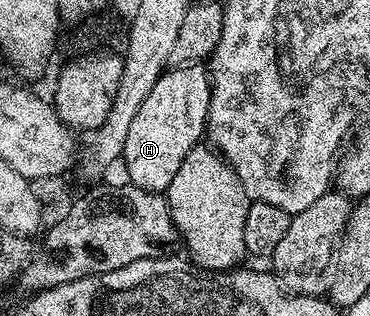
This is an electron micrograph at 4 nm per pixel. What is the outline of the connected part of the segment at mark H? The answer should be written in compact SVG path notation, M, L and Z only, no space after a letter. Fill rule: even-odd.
M201 65L174 66L161 74L159 81L155 81L155 89L147 93L143 105L139 105L139 113L135 113L135 118L131 120L127 141L121 150L121 159L129 174L127 179L130 184L153 192L168 192L171 181L175 181L175 173L179 173L179 165L183 165L183 157L187 157L187 153L191 153L191 149L198 146L206 134L210 86L209 72Z

